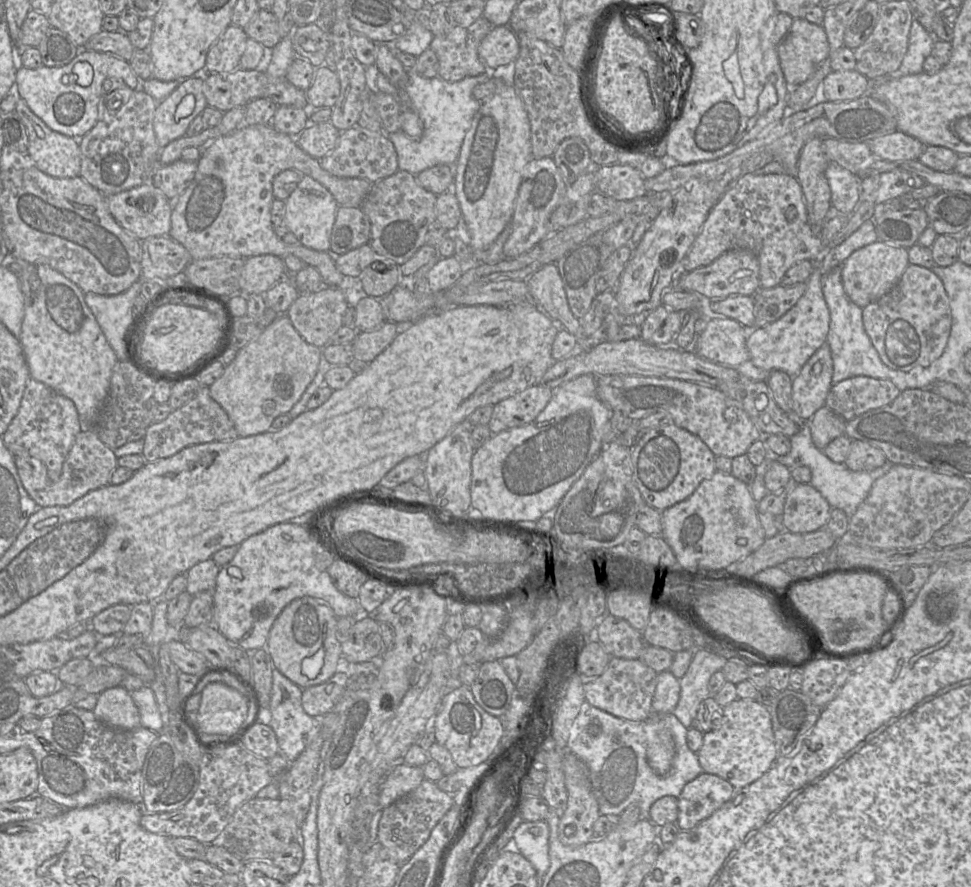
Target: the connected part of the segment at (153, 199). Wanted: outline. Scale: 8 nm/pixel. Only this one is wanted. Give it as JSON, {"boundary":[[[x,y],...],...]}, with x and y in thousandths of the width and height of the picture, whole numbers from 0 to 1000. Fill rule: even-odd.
{"boundary":[[[148,206],[134,214],[116,220],[107,220],[111,236],[117,247],[143,271],[153,267],[173,266],[176,258],[178,227],[175,227],[156,206]]]}

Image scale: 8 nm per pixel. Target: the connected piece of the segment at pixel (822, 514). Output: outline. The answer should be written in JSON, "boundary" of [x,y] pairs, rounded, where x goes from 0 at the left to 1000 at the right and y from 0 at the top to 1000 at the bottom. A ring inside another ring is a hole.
{"boundary":[[[821,545],[807,568],[807,593],[816,601],[834,601],[850,595],[857,572],[834,545]]]}

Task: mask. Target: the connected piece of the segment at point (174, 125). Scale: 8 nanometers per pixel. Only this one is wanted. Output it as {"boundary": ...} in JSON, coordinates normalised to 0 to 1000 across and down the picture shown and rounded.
{"boundary":[[[195,87],[162,117],[158,145],[165,167],[191,153],[199,134],[214,120],[209,97],[210,88]]]}

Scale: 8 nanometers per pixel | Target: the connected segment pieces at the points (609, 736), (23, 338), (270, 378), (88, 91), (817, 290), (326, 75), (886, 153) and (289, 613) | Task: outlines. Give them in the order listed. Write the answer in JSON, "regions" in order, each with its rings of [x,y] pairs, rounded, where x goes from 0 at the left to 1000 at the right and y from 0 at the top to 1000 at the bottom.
{"regions":[[[[600,791],[597,797],[597,803],[588,818],[584,843],[606,866],[609,891],[616,904],[619,919],[636,922],[647,909],[654,908],[659,911],[660,923],[669,924],[668,914],[676,902],[684,897],[698,900],[703,887],[724,870],[718,850],[712,847],[708,840],[709,822],[693,804],[675,807],[681,807],[679,811],[685,813],[695,835],[696,850],[691,868],[685,875],[677,874],[667,861],[665,855],[665,826],[663,825],[664,813],[649,813],[631,807],[624,802],[610,796],[607,791]]],[[[9,285],[9,292],[5,295],[5,298],[2,298],[2,299],[8,301],[12,307],[14,307],[19,311],[21,317],[21,324],[25,334],[25,360],[23,363],[23,371],[22,371],[22,378],[20,380],[20,386],[23,390],[23,395],[30,415],[31,425],[47,433],[59,443],[72,450],[76,454],[78,462],[80,464],[81,471],[84,478],[87,479],[87,481],[94,483],[98,477],[98,471],[102,466],[110,448],[116,414],[120,409],[122,405],[118,397],[112,389],[95,351],[90,345],[88,340],[88,335],[87,335],[88,330],[77,319],[75,319],[73,316],[68,313],[65,309],[63,309],[62,307],[53,302],[49,299],[30,297],[23,292],[12,290],[10,285]]],[[[288,354],[265,381],[245,395],[242,405],[215,437],[217,448],[240,476],[245,493],[275,487],[283,471],[296,467],[323,427],[332,393],[316,387],[295,354]]],[[[83,55],[72,71],[64,76],[21,76],[16,81],[15,101],[51,145],[81,158],[102,135],[101,116],[110,88],[126,89],[135,101],[141,101],[145,97],[145,90],[136,79],[133,69],[117,62]]],[[[844,292],[830,317],[830,327],[820,343],[801,361],[771,373],[768,390],[772,407],[789,418],[804,417],[818,425],[832,405],[852,384],[855,352],[846,322]]],[[[335,72],[324,78],[323,88],[314,103],[319,124],[342,122],[350,108],[351,97],[345,77]]],[[[926,147],[900,156],[894,162],[903,179],[918,183],[945,180],[955,165]]],[[[312,672],[299,679],[282,700],[275,720],[275,734],[280,750],[311,777],[338,768],[351,752],[351,725],[346,717],[348,696],[341,684],[320,672]]]]}

